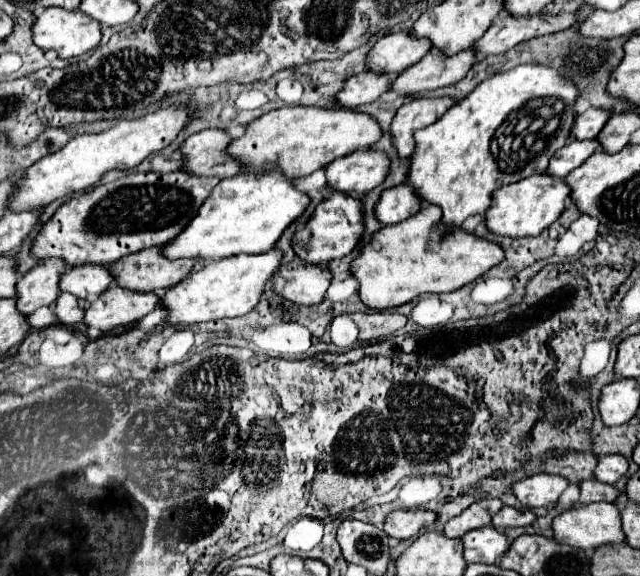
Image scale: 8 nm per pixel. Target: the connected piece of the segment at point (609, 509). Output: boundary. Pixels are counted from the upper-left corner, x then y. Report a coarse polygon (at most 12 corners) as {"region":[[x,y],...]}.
{"region":[[613,503],[573,505],[553,523],[557,543],[621,543]]}

